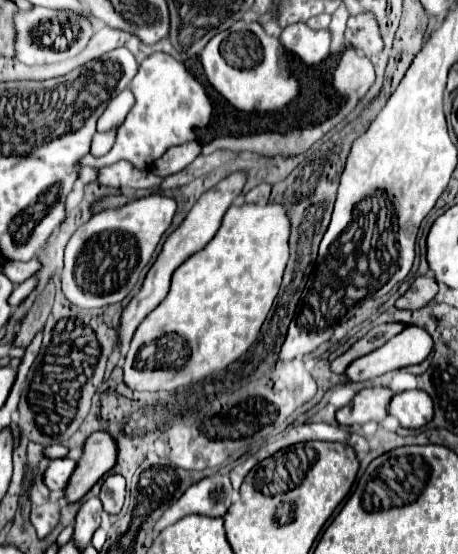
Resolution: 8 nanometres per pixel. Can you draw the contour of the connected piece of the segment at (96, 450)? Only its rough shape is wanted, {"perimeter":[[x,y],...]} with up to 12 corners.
{"perimeter":[[95,432],[83,444],[65,502],[81,500],[115,466],[117,446]]}

